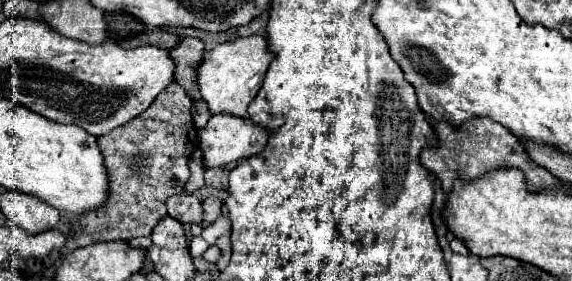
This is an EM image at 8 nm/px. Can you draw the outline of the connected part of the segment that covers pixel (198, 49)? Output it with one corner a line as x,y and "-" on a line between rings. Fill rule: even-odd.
181,39
179,47
171,49
171,59
177,63
177,79
187,95
193,99
195,105
205,103
201,93
199,93
199,85
197,85
197,63
203,61
203,41
199,39

